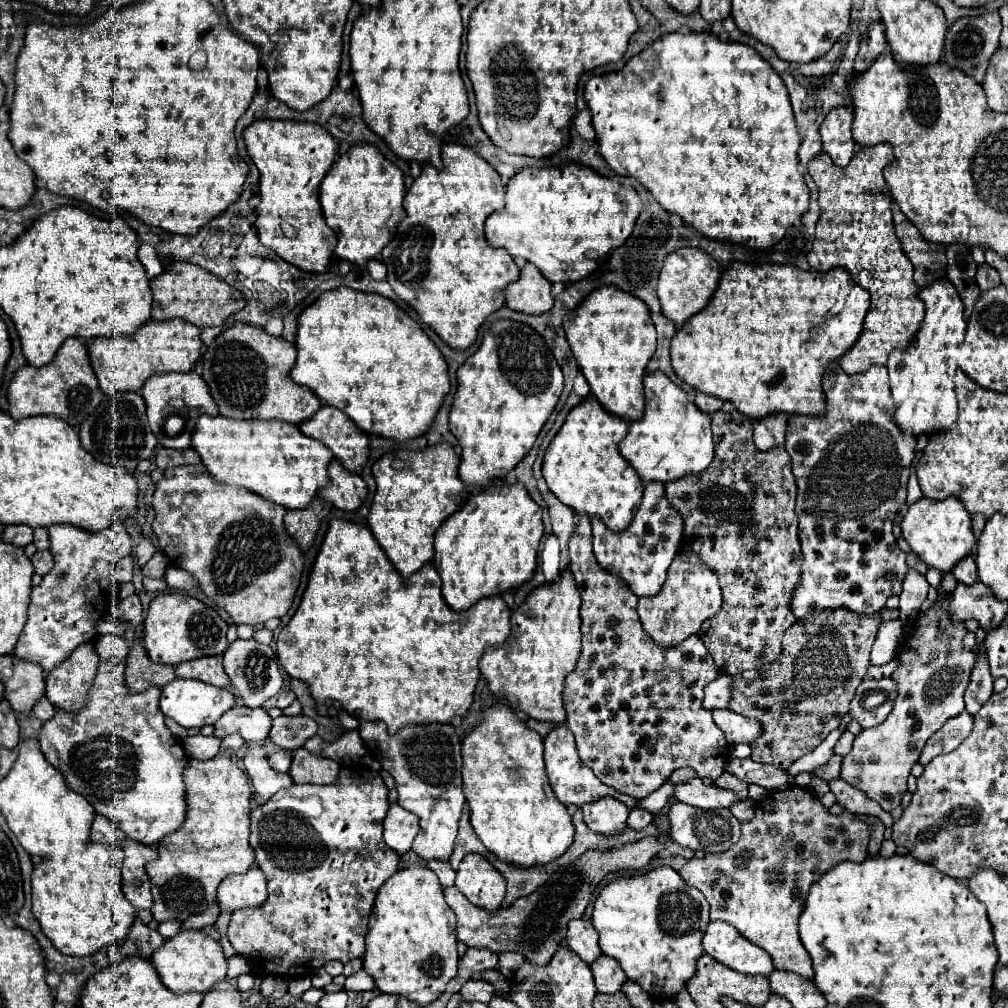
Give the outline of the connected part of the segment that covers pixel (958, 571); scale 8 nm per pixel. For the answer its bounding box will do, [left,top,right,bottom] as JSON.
[952,554,978,584]

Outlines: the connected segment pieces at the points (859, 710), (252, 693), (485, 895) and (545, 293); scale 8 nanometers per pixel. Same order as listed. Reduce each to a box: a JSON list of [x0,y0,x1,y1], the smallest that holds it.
[[848,678,896,728],[224,638,284,708],[456,854,506,910],[504,262,554,314]]

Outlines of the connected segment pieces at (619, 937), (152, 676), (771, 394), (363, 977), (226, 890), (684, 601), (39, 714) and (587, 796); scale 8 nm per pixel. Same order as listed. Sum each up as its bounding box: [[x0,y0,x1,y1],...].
[[592,866,708,1000],[126,638,174,692],[670,262,870,420],[344,970,374,992],[218,866,266,910],[638,552,722,646],[34,696,54,720],[544,726,618,806]]

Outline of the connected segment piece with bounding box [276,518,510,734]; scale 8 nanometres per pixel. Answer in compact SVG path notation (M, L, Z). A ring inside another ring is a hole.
M334 518L328 526L328 532L324 536L324 542L320 546L320 552L316 556L316 562L312 566L312 572L308 576L308 586L302 594L302 602L296 610L296 614L290 618L290 622L286 624L286 628L280 630L278 640L276 640L276 650L278 650L278 658L282 668L286 670L288 676L298 678L298 680L306 680L306 684L310 686L310 694L316 702L324 702L324 700L336 700L342 704L342 708L362 720L382 720L388 726L388 732L394 734L398 728L402 728L404 724L424 724L424 722L450 722L454 716L464 716L466 710L472 704L472 696L474 696L474 688L478 684L480 678L480 670L478 670L478 660L484 652L486 646L498 646L506 640L510 632L510 610L506 606L506 602L500 596L488 596L478 600L474 606L470 606L464 612L456 612L452 610L442 594L440 594L440 576L436 572L436 568L432 566L432 562L424 564L416 574L412 574L410 578L400 576L392 566L390 560L386 558L384 550L378 546L374 534L362 526L362 524L354 524L348 520L338 520Z

